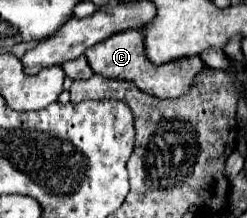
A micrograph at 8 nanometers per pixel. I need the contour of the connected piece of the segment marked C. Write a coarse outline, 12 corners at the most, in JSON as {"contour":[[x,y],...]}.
{"contour":[[142,30],[86,52],[94,74],[134,80],[156,98],[180,98],[204,70],[200,56],[156,66]]}

